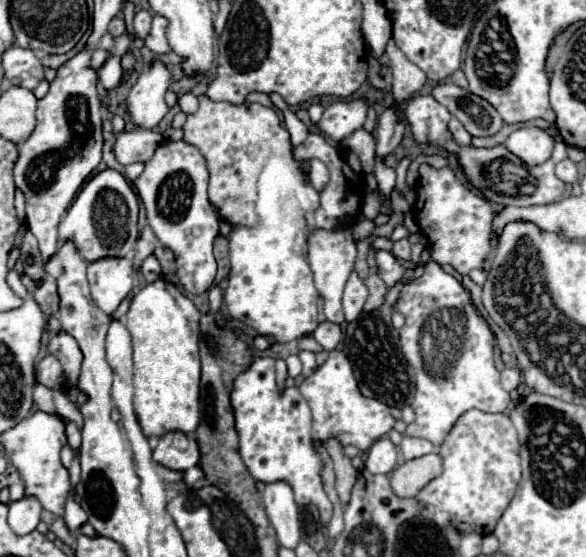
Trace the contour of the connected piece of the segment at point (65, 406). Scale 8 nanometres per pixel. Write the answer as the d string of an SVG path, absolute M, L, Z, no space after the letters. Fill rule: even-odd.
M53 389L53 403L55 403L55 409L61 417L77 423L81 429L83 429L83 417L81 417L81 411L77 407L71 405L71 401L67 399L67 395L59 389Z

